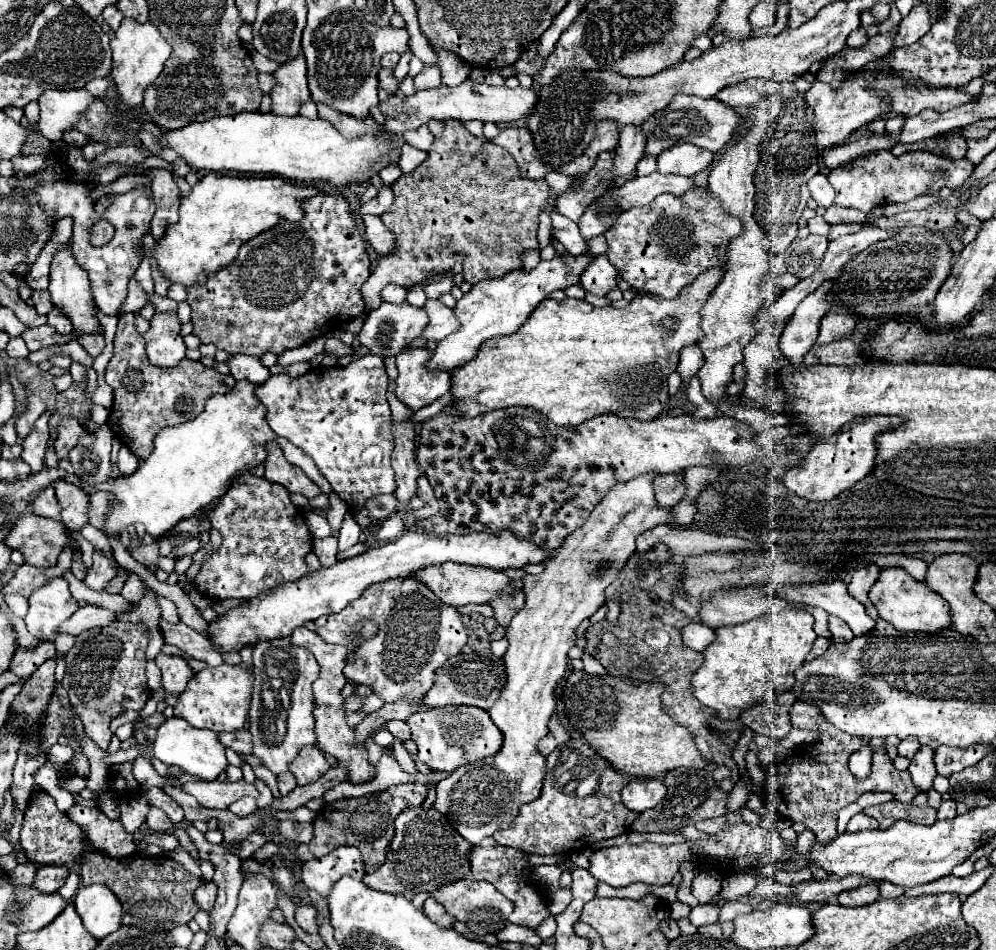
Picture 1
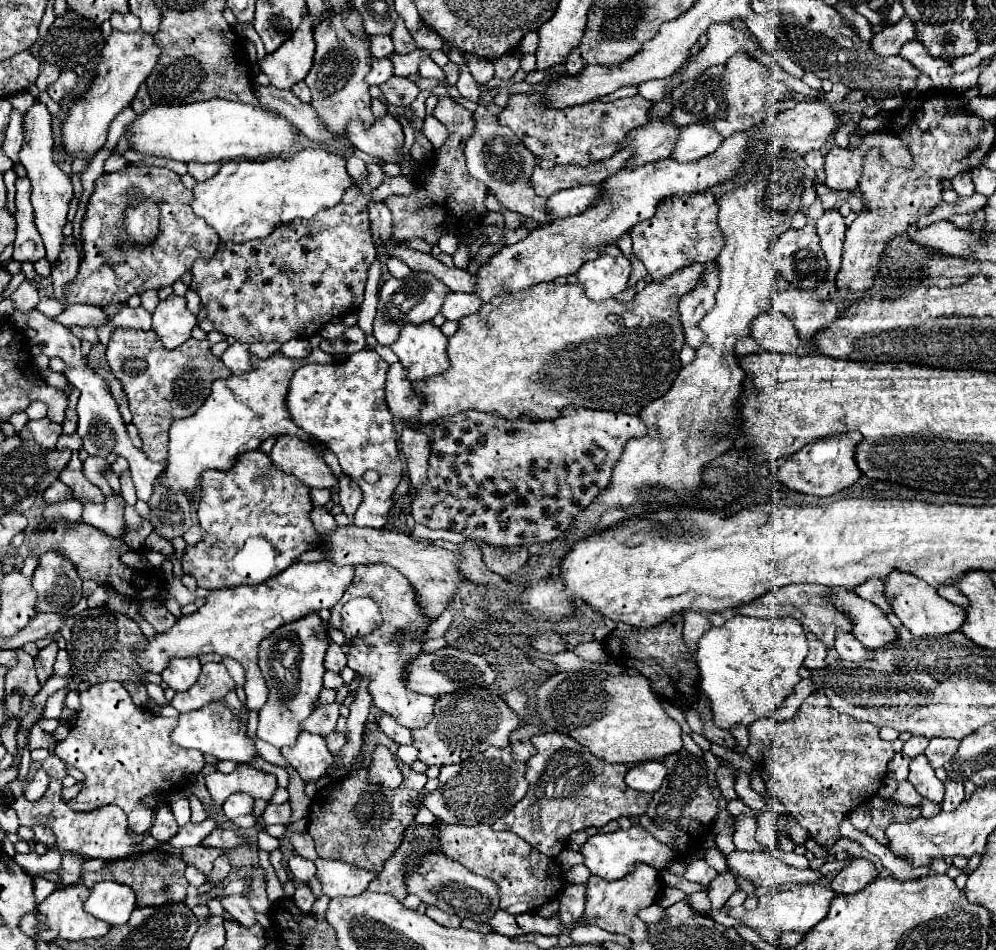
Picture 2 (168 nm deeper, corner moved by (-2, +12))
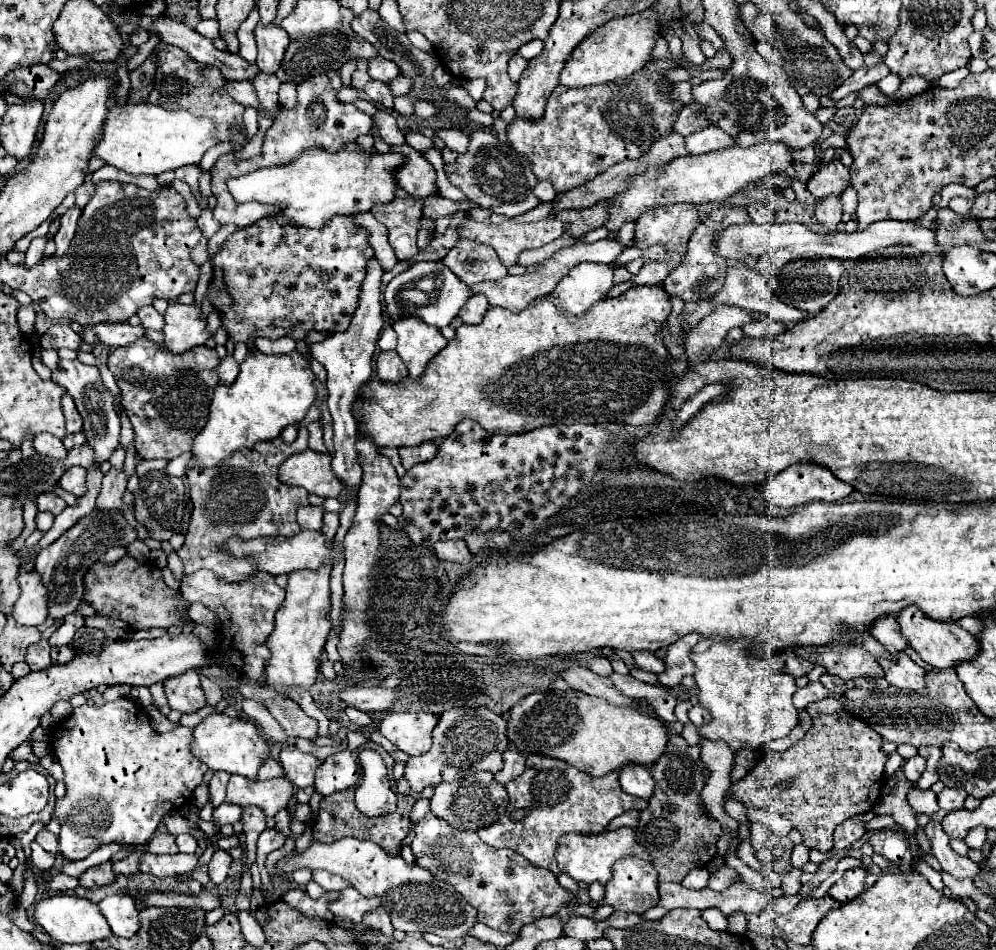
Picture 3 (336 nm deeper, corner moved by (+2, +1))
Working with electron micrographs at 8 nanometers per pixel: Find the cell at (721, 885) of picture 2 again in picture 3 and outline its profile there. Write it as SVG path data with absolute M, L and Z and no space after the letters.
M723 864L723 866L719 866L717 870L713 870L713 872L711 872L709 888L713 888L713 890L721 892L721 890L725 890L725 888L733 886L739 878L741 878L741 876L739 876L739 872L737 872L737 870L733 870L733 868L729 868L727 864Z

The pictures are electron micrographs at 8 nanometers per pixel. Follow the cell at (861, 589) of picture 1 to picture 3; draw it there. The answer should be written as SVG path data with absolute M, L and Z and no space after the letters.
M893 616L889 618L879 618L879 622L873 624L871 628L871 634L877 642L881 642L885 646L885 650L891 654L891 656L899 656L909 644L907 644L907 638L903 638L901 634L901 628L897 624L897 620Z

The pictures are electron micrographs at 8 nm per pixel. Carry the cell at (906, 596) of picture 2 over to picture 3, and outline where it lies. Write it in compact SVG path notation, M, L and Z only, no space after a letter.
M915 606L905 608L899 616L899 626L903 636L909 640L909 646L933 668L955 668L959 662L971 662L975 656L979 656L979 640L971 636L967 630L963 630L959 624L951 622L933 622L931 618L923 616L923 612Z

